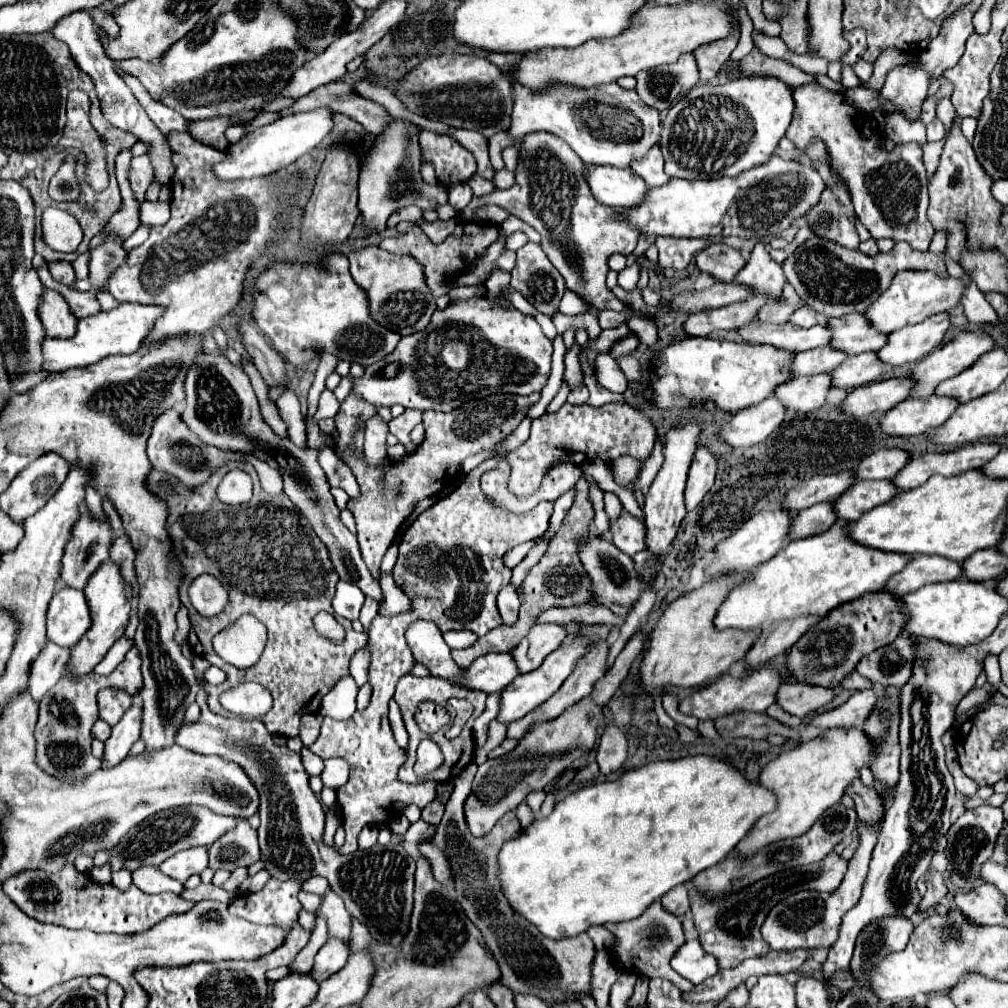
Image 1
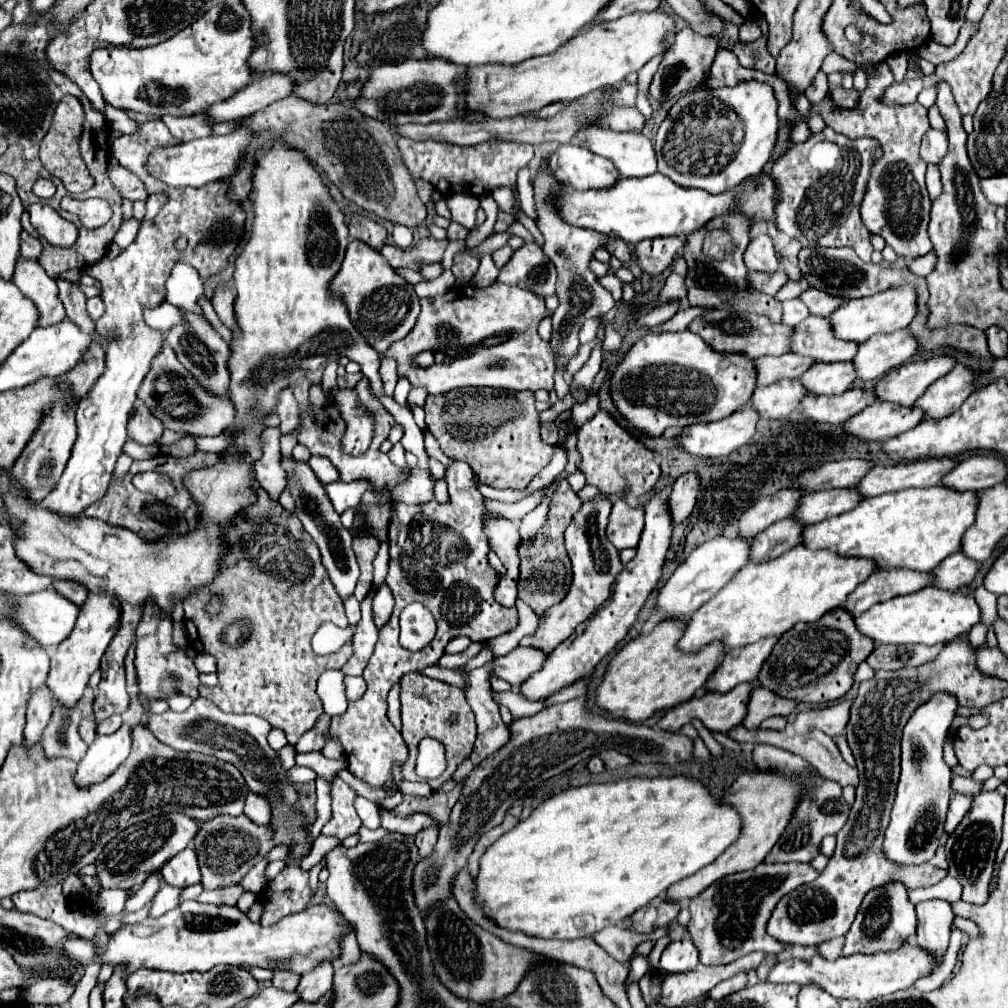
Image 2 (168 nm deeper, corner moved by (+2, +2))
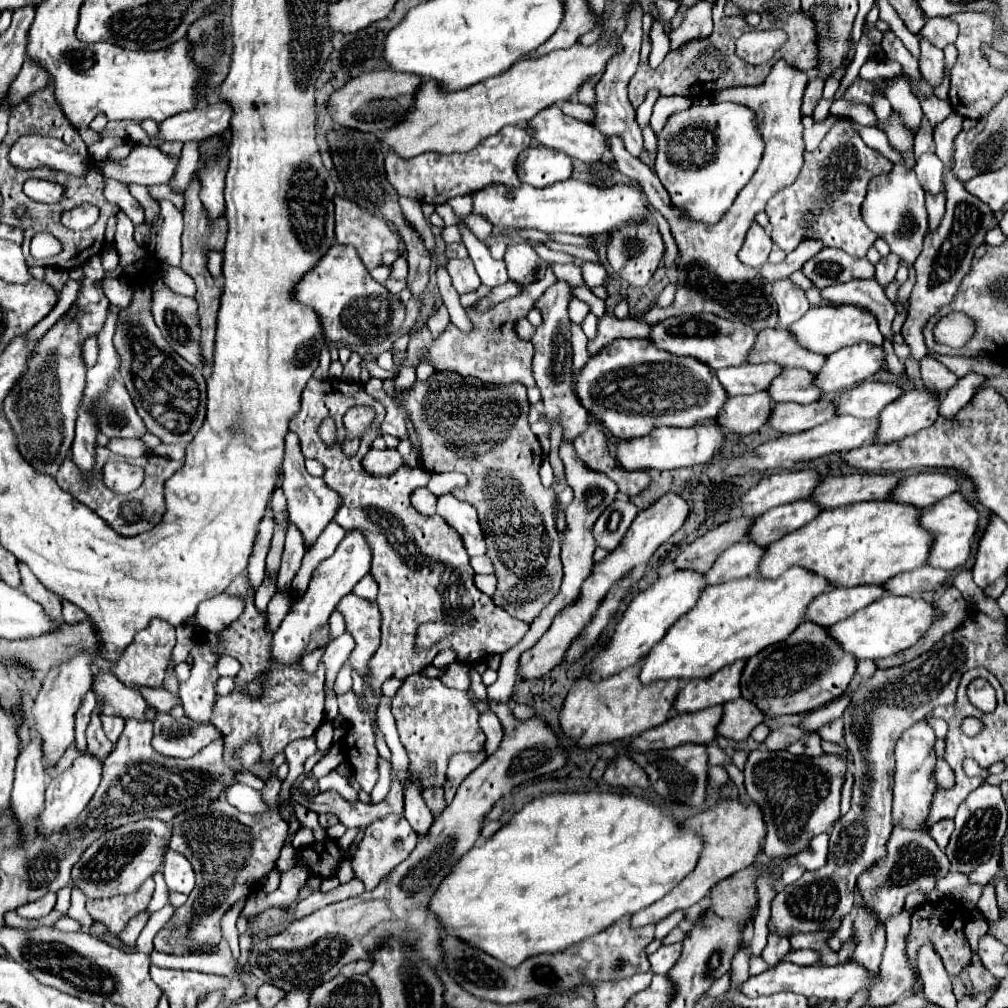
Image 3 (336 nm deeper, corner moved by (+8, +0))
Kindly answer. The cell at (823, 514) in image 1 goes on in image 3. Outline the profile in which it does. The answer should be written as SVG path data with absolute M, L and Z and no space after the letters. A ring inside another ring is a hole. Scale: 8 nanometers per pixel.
M738 542L724 550L724 554L718 556L718 560L712 564L708 572L704 572L704 578L708 578L708 586L722 584L734 578L746 578L756 574L756 568L760 564L764 550L752 542Z

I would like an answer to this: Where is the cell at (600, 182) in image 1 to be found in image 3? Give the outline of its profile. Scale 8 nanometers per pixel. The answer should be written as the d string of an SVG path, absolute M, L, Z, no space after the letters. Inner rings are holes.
M530 146L518 156L516 172L520 182L534 188L546 188L554 182L568 180L572 174L568 154L560 150L548 150L544 146Z

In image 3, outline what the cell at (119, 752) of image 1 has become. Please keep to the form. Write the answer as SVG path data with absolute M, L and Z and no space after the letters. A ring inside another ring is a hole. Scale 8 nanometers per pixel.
M84 754L84 756L76 758L74 764L70 768L66 768L60 776L52 778L46 788L44 810L40 814L40 826L38 826L40 834L50 836L54 832L64 832L92 800L92 796L100 784L100 776L102 776L102 764L92 754Z

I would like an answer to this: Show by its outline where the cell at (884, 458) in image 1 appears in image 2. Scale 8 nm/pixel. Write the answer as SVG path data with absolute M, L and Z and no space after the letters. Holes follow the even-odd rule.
M840 460L840 462L826 462L816 470L806 470L798 478L798 486L806 492L828 490L828 488L852 488L856 486L862 476L868 474L872 462L868 460Z

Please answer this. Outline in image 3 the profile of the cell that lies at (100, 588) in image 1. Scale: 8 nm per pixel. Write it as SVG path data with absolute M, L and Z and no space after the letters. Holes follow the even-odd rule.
M78 654L70 662L54 666L42 684L38 698L34 700L30 714L34 718L34 730L42 740L46 766L56 766L66 748L74 744L74 714L80 708L82 696L92 688L92 670L92 658L88 654Z

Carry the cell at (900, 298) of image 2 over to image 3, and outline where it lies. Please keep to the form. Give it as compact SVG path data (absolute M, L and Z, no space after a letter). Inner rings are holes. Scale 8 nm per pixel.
M844 304L840 308L810 308L800 320L796 320L792 326L788 326L788 332L794 336L798 346L812 350L816 354L828 356L844 346L852 346L856 342L872 342L874 346L880 346L884 342L876 316L870 312L862 312L862 308L854 304Z

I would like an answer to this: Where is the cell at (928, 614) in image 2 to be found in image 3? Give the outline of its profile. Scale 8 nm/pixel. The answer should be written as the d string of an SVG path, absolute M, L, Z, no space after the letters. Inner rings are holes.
M886 594L878 602L868 604L866 608L858 610L850 618L836 622L828 628L830 636L844 648L844 652L852 654L854 658L886 658L892 654L898 654L918 642L918 638L930 628L930 624L936 620L936 606L922 600L922 598L910 598L910 596L892 596Z

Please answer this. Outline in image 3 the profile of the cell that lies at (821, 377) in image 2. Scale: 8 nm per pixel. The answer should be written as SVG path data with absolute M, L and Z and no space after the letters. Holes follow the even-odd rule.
M784 368L770 384L768 394L774 402L798 402L810 404L820 398L820 390L814 384L814 374L800 368Z

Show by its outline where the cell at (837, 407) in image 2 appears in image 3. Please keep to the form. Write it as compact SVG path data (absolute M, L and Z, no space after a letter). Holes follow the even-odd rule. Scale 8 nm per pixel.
M824 400L812 404L788 402L788 404L774 404L768 422L780 434L794 434L794 432L810 430L834 416L836 416L836 408L832 402L824 402Z

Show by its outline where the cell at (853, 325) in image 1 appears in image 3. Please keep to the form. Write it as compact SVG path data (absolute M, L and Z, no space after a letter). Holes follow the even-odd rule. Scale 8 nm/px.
M762 330L756 336L756 346L752 348L752 358L748 358L750 364L760 364L760 362L776 362L780 366L792 366L792 368L804 368L808 372L820 370L824 366L824 356L808 352L800 348L788 330Z

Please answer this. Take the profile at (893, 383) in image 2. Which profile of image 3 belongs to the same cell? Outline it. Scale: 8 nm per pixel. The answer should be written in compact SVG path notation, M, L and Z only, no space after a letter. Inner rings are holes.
M864 380L862 384L842 392L836 402L836 414L850 414L864 420L876 420L880 410L894 402L902 390L894 384Z

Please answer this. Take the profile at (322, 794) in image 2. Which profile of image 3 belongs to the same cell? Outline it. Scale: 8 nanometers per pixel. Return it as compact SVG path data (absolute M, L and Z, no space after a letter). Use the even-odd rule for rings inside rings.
M240 900L236 906L232 906L232 908L224 914L224 918L222 918L224 938L228 938L229 947L236 960L240 956L239 932L236 930L236 920L238 920L238 914L240 914L242 906L244 906L244 900Z

